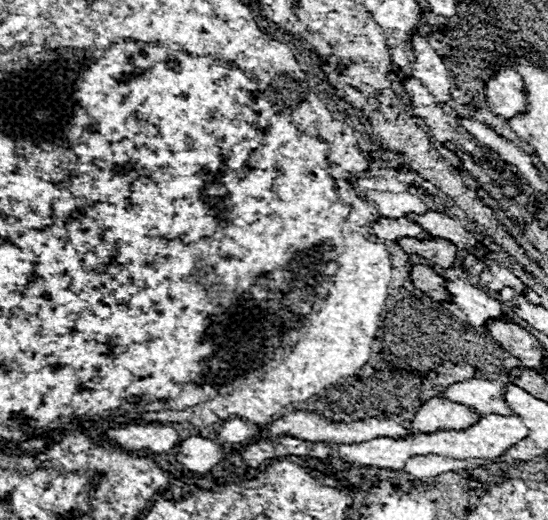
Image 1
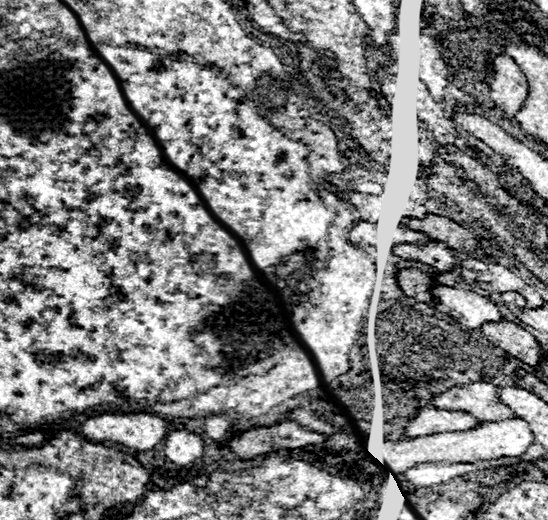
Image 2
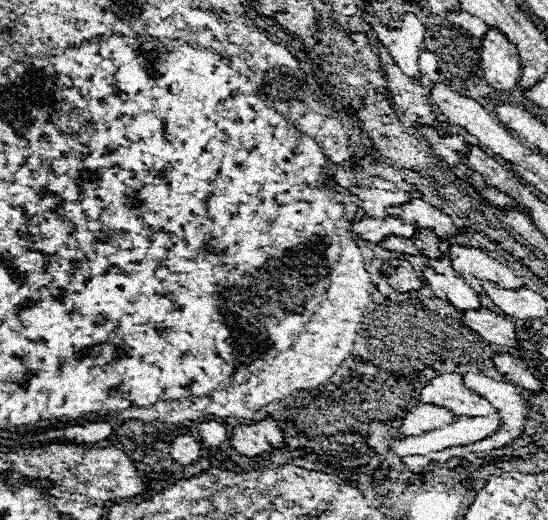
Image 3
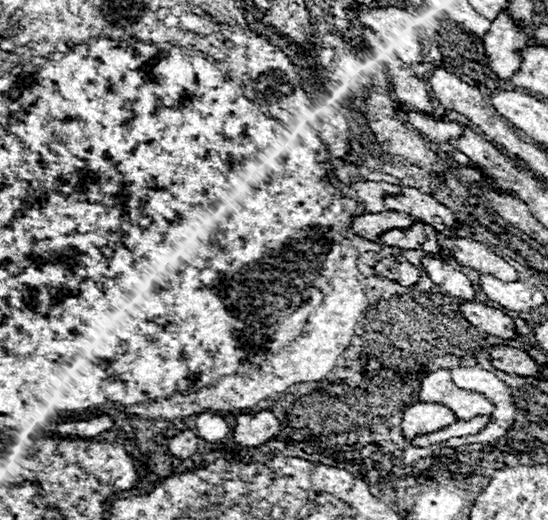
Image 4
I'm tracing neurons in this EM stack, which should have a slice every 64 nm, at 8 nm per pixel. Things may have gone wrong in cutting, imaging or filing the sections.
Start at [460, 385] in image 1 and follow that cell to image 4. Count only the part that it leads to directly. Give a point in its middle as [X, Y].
[437, 387]

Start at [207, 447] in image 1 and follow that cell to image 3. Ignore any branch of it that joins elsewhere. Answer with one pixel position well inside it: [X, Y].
[185, 449]

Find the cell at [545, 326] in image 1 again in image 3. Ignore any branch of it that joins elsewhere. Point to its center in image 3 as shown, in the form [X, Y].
[523, 303]

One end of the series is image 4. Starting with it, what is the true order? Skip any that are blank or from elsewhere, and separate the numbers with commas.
4, 3, 2, 1

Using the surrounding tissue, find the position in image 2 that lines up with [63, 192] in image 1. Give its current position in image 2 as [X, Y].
[62, 185]

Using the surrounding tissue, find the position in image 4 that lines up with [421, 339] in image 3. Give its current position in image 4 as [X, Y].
[425, 335]

